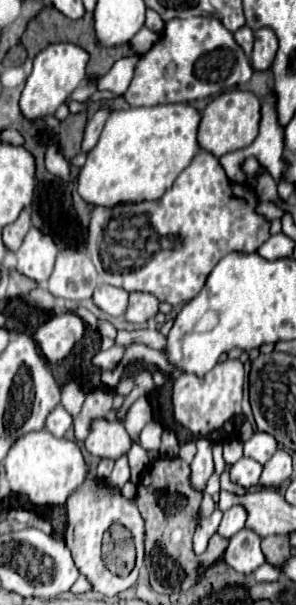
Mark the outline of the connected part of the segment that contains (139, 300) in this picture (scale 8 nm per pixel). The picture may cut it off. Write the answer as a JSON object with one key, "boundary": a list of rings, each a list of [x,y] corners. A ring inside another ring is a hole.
{"boundary":[[[130,293],[124,319],[128,323],[144,323],[158,313],[158,301],[150,293]]]}

